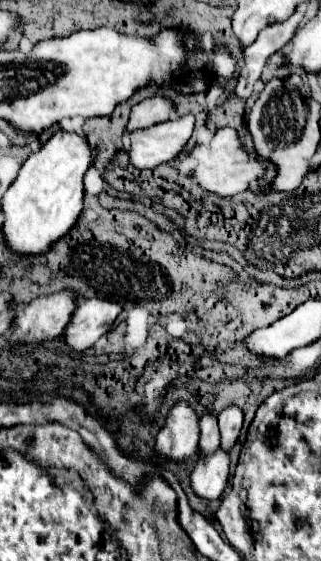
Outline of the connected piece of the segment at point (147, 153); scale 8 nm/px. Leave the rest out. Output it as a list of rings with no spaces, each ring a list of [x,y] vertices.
[[[172,117],[150,129],[136,129],[128,133],[130,165],[138,169],[154,169],[160,163],[172,161],[186,145],[194,129],[194,117]]]

